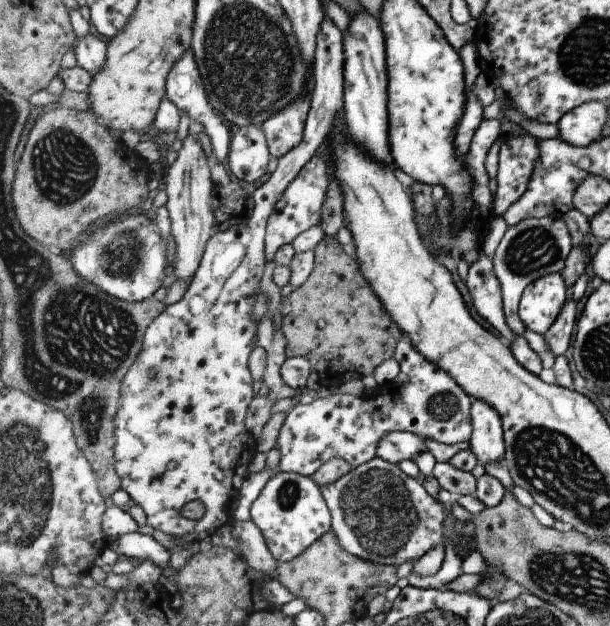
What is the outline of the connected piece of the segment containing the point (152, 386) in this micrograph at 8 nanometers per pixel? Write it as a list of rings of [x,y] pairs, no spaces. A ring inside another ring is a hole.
[[[325,17],[322,20],[321,28],[318,30],[317,35],[317,48],[316,57],[314,58],[314,78],[313,78],[313,90],[312,90],[312,107],[306,122],[305,138],[303,142],[295,147],[291,152],[288,152],[284,157],[281,157],[278,161],[278,166],[271,174],[269,180],[264,182],[259,189],[255,191],[254,199],[256,202],[256,209],[254,215],[250,218],[250,222],[246,225],[230,228],[226,231],[218,232],[216,235],[212,235],[209,239],[208,245],[204,257],[202,258],[200,269],[196,272],[196,276],[192,278],[188,289],[183,295],[182,299],[173,305],[169,305],[165,312],[162,312],[149,326],[148,332],[144,338],[144,348],[139,353],[135,364],[128,372],[128,376],[121,387],[120,396],[120,412],[116,416],[116,437],[118,438],[116,444],[116,471],[122,480],[122,489],[125,490],[130,498],[139,505],[143,510],[142,516],[145,518],[145,522],[149,524],[153,529],[159,529],[162,532],[170,534],[177,542],[174,546],[180,546],[187,548],[191,552],[191,556],[209,551],[211,547],[227,547],[237,554],[241,554],[242,546],[238,536],[234,533],[235,518],[231,515],[229,505],[234,500],[234,497],[239,493],[240,488],[247,478],[250,477],[250,462],[252,458],[256,456],[255,452],[258,451],[258,441],[254,436],[251,436],[252,431],[247,430],[245,426],[245,416],[247,416],[247,408],[251,406],[255,392],[253,392],[253,375],[250,369],[250,358],[253,350],[260,344],[259,342],[259,328],[256,321],[256,305],[258,304],[258,296],[256,293],[261,293],[261,280],[263,280],[263,274],[265,274],[266,263],[266,233],[268,228],[268,220],[273,214],[274,208],[280,199],[283,198],[287,187],[293,184],[293,181],[299,176],[300,170],[323,148],[327,147],[329,132],[333,130],[333,120],[335,116],[341,112],[343,108],[343,94],[345,92],[345,49],[344,49],[344,34],[337,28],[337,24],[329,17]],[[191,500],[201,500],[204,504],[205,512],[204,516],[200,520],[189,520],[181,514],[183,506]]]

